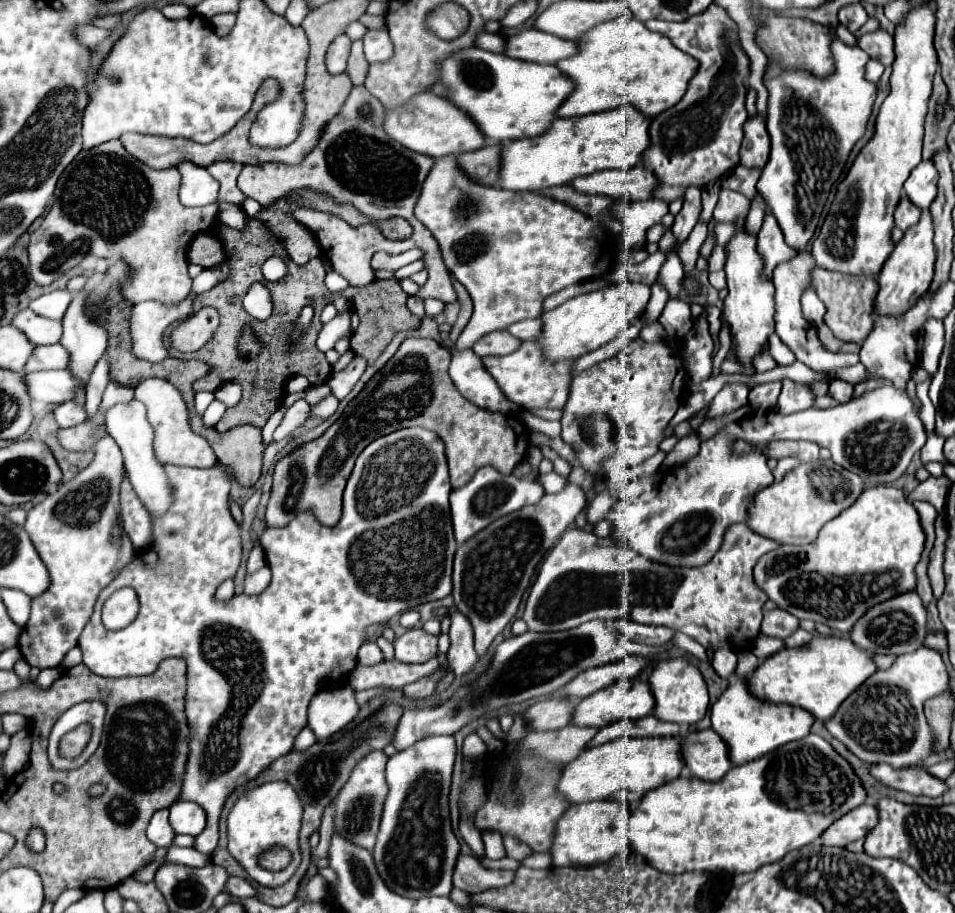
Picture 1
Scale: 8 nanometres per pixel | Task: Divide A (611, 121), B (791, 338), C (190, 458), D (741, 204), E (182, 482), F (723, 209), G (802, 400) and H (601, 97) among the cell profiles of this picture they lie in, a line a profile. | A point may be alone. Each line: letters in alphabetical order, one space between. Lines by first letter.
A
B
C
D F
E
G
H

